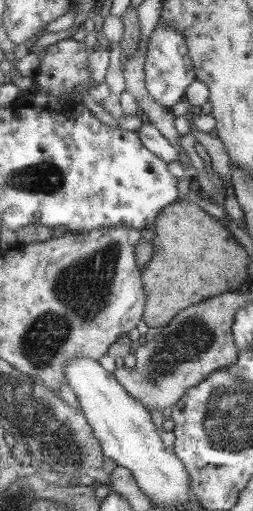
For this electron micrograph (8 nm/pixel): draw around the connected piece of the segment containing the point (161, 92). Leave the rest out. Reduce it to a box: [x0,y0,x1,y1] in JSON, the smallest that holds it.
[145,20,197,108]

